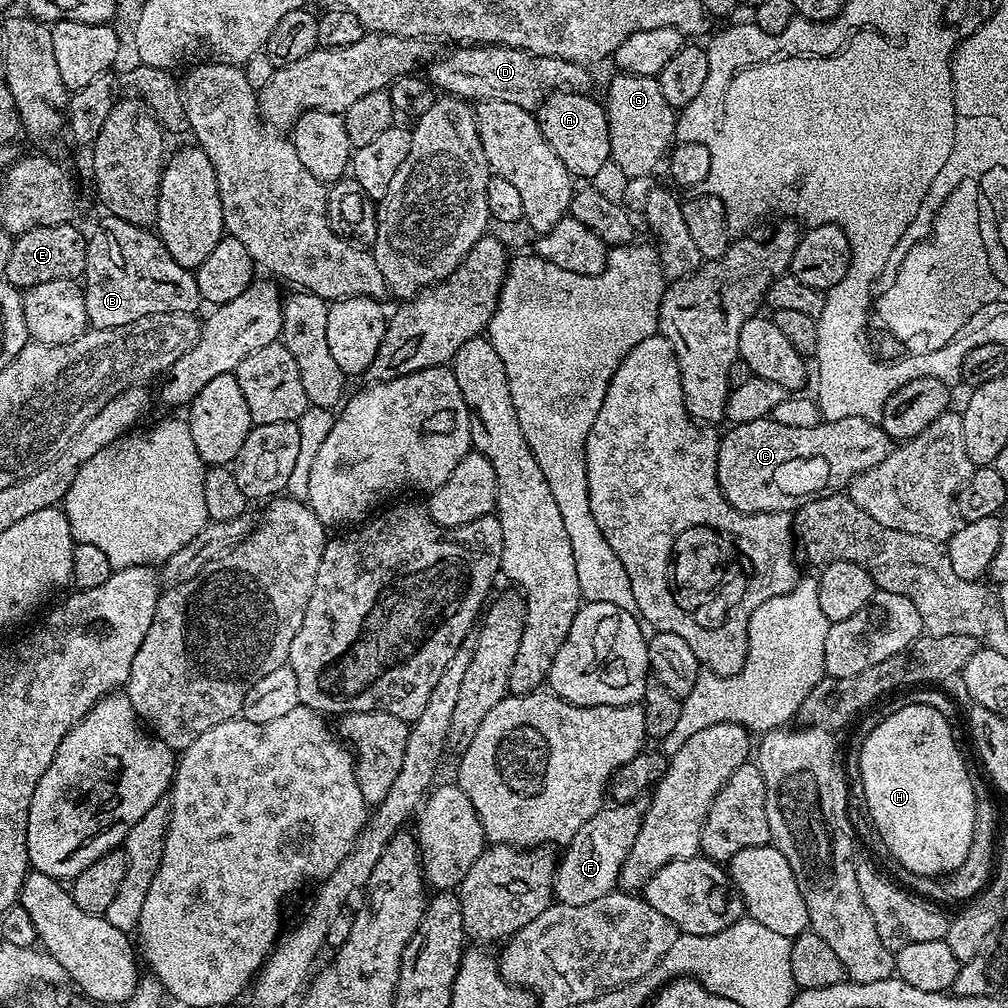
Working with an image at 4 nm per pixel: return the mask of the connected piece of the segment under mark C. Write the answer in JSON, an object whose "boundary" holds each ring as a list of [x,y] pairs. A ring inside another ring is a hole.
{"boundary":[[[765,418],[732,424],[729,429],[728,433],[720,436],[716,451],[716,477],[726,502],[743,512],[788,512],[797,502],[837,495],[847,489],[855,476],[878,466],[878,462],[886,462],[894,447],[886,430],[877,421],[866,418],[824,420],[809,429],[784,426],[774,419]]]}

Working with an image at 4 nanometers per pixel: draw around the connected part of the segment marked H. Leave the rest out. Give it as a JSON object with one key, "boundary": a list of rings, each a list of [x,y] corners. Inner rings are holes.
{"boundary":[[[912,703],[910,706],[902,706],[894,710],[874,730],[870,730],[868,735],[863,737],[864,744],[858,751],[860,761],[860,777],[862,778],[862,790],[866,790],[866,806],[874,818],[874,826],[878,826],[880,842],[888,848],[889,856],[893,856],[906,870],[910,870],[919,876],[930,876],[933,878],[947,877],[949,872],[958,870],[962,862],[966,862],[966,854],[970,854],[970,842],[974,838],[974,822],[976,821],[976,799],[974,790],[977,785],[972,781],[972,776],[968,773],[968,764],[964,761],[964,756],[960,753],[960,748],[956,745],[956,736],[952,733],[953,725],[938,710],[930,710],[930,706]]]}

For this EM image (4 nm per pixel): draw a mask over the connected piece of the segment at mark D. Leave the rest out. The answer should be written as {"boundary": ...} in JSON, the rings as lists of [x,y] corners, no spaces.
{"boundary":[[[474,44],[471,46],[456,46],[445,60],[437,59],[426,68],[426,79],[433,88],[449,96],[459,96],[469,102],[481,100],[497,100],[498,102],[514,102],[514,106],[522,106],[529,110],[539,108],[549,92],[567,90],[570,92],[587,93],[592,84],[592,76],[583,64],[575,64],[557,56],[536,56],[521,48],[504,48],[500,44]]]}

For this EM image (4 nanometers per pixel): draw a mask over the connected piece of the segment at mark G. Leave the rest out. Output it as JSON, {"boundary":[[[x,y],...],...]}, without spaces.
{"boundary":[[[616,74],[608,84],[608,97],[602,100],[610,130],[611,163],[624,176],[640,180],[648,176],[669,155],[676,140],[677,109],[666,102],[655,76]]]}

